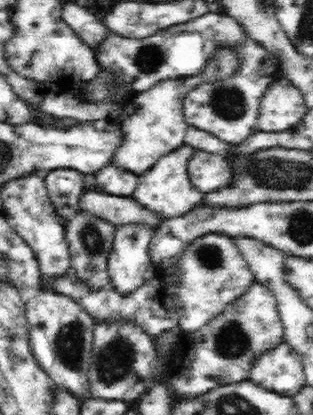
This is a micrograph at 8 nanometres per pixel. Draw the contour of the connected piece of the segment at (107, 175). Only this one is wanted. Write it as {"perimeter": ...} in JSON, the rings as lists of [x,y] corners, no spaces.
{"perimeter":[[[110,164],[94,173],[94,176],[98,183],[97,189],[112,196],[130,196],[139,181],[138,174]]]}

